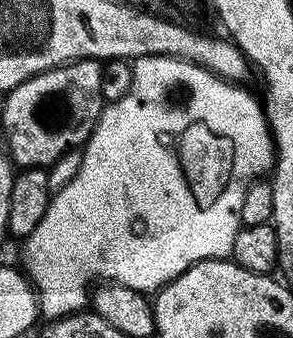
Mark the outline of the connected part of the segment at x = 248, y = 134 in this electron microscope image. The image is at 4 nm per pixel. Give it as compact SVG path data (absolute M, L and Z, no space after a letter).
M153 56L134 59L131 83L125 96L121 96L121 100L104 105L95 131L82 147L83 159L79 162L79 171L60 190L58 187L54 191L41 224L37 224L37 228L25 240L24 246L27 246L23 250L23 258L27 261L25 274L37 291L37 310L44 319L54 320L63 318L66 314L79 313L88 305L89 287L100 280L104 283L125 284L134 290L158 292L162 286L167 286L174 278L184 274L193 264L210 258L230 259L233 240L241 225L239 217L241 203L245 201L245 192L256 180L262 179L275 164L275 144L271 141L271 129L267 126L267 117L263 115L260 99L256 95L254 98L249 91L243 89L247 88L234 82L226 82L205 68L176 58Z

